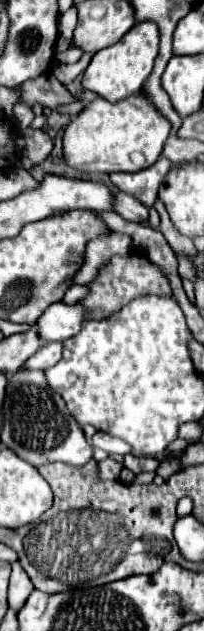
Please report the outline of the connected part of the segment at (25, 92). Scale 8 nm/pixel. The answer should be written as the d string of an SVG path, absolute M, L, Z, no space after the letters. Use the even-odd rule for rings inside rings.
M44 73L38 75L36 79L30 79L26 83L22 83L22 101L26 101L28 105L40 103L44 107L56 109L60 105L68 105L78 101L78 97L74 97L52 73Z

